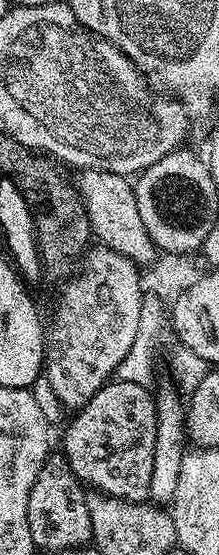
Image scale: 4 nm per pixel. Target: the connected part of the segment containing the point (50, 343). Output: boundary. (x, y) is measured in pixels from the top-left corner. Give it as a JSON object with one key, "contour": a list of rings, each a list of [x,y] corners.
{"contour":[[[101,243],[87,248],[81,265],[82,270],[59,291],[44,329],[44,379],[66,411],[85,407],[117,374],[124,355],[136,343],[144,296],[139,266]]]}

